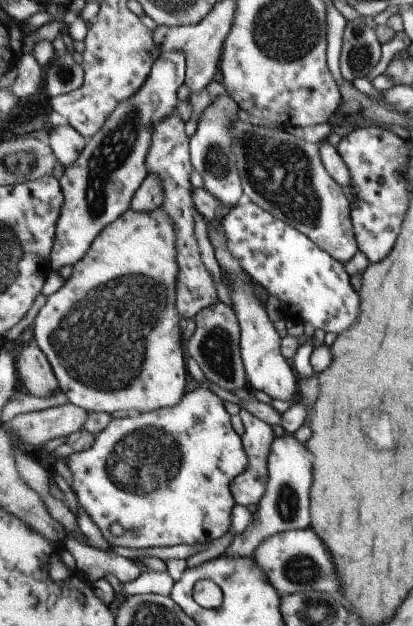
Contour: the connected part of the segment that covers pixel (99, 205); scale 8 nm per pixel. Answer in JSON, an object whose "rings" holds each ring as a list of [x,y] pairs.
{"rings":[[[163,50],[161,57],[152,69],[152,75],[145,81],[144,87],[137,91],[133,98],[121,102],[107,122],[88,140],[88,143],[79,156],[79,159],[65,169],[60,177],[61,187],[64,189],[65,205],[62,207],[60,219],[56,227],[56,243],[52,251],[52,269],[57,271],[60,267],[79,263],[88,254],[89,248],[97,237],[110,223],[119,219],[133,203],[137,190],[140,189],[145,179],[148,178],[149,149],[153,147],[153,133],[155,126],[173,115],[179,99],[177,89],[186,83],[186,70],[188,69],[187,57],[183,51]]]}

